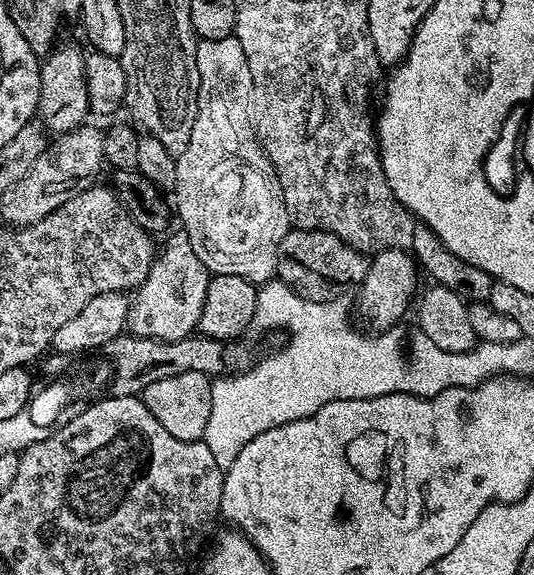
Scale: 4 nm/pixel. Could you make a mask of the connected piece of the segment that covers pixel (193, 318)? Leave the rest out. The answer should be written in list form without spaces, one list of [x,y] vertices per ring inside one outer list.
[[[184,231],[177,232],[167,239],[163,249],[161,246],[160,260],[152,266],[146,281],[138,286],[130,301],[126,329],[133,336],[152,341],[179,341],[191,336],[198,328],[212,274],[200,259],[196,259],[188,235]]]

